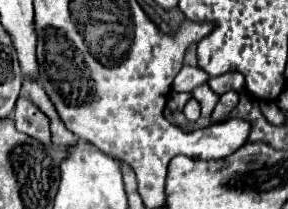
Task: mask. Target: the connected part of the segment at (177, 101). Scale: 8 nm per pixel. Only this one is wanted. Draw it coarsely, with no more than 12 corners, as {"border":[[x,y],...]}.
{"border":[[173,92],[167,106],[173,110],[183,110],[191,94]]}

